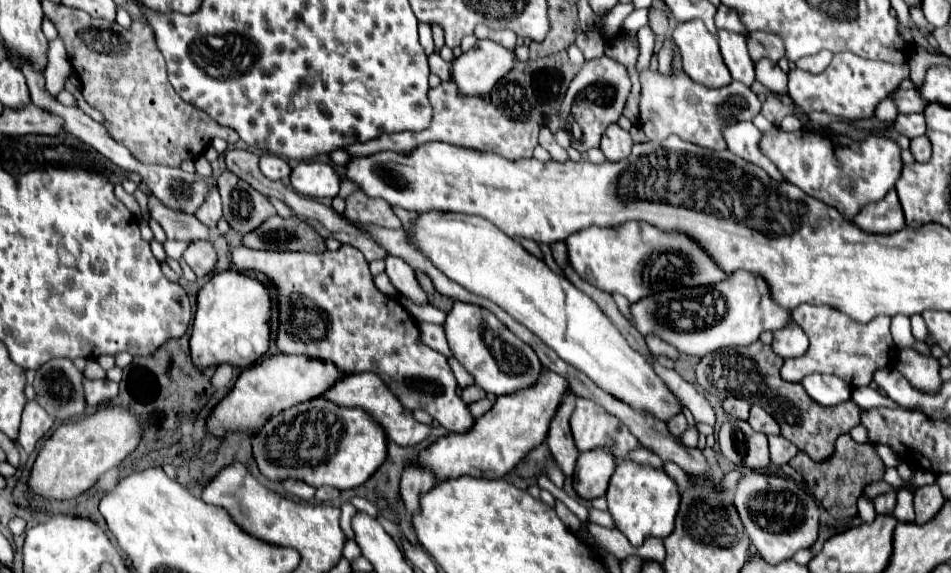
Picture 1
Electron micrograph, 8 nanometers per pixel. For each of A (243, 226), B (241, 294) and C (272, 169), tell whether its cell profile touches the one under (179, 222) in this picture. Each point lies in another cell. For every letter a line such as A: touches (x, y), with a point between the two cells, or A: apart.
A: apart
B: apart
C: apart

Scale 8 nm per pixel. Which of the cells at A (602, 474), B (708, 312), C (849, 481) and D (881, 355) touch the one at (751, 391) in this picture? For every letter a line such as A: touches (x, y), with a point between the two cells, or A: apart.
A: apart
B: touches (728, 347)
C: touches (827, 458)
D: touches (783, 378)

